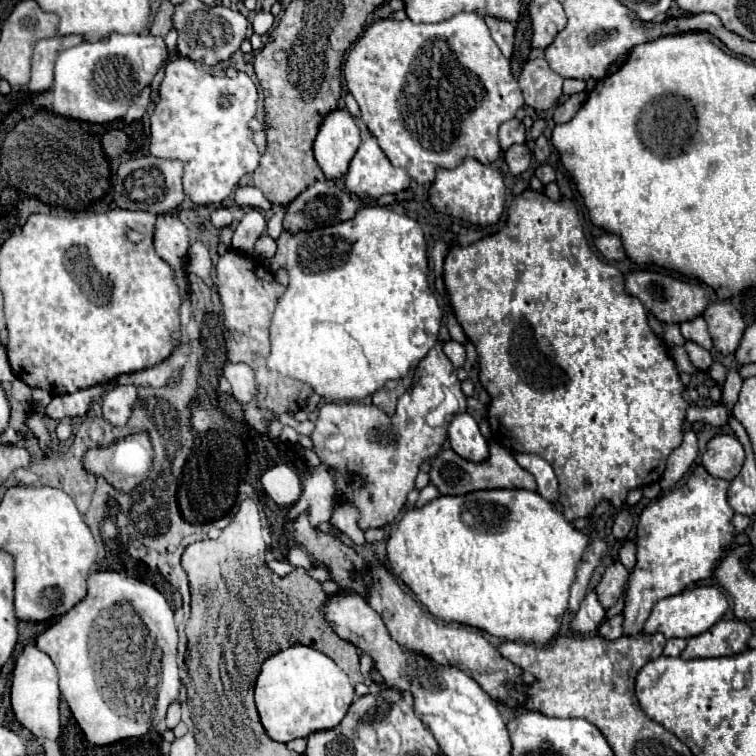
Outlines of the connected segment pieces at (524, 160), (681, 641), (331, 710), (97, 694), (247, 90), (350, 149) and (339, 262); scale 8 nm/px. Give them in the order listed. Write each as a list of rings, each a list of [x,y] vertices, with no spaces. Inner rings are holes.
[[[513,144],[505,150],[505,162],[507,162],[511,174],[521,174],[529,168],[531,152],[525,144]]]
[[[669,638],[663,654],[665,654],[665,656],[679,656],[679,654],[685,650],[685,644],[687,644],[685,638]]]
[[[295,644],[267,658],[255,684],[255,704],[261,724],[275,742],[307,738],[311,732],[335,728],[347,714],[355,690],[347,674],[323,652]]]
[[[93,572],[89,576],[89,590],[87,596],[73,606],[65,616],[61,616],[49,630],[45,630],[39,638],[37,638],[37,648],[43,650],[53,664],[59,670],[59,688],[63,698],[67,700],[77,724],[81,726],[83,734],[87,736],[87,740],[95,746],[103,746],[103,744],[113,744],[117,740],[123,738],[139,738],[143,734],[147,734],[149,728],[157,726],[161,718],[165,718],[165,712],[169,708],[169,704],[173,700],[179,700],[179,686],[181,686],[181,678],[179,678],[179,668],[175,662],[177,656],[177,628],[173,622],[173,610],[169,608],[167,600],[163,598],[161,592],[157,592],[153,586],[129,578],[123,572]],[[129,602],[133,608],[133,650],[131,652],[123,652],[127,654],[127,672],[125,672],[125,684],[121,688],[115,690],[115,698],[111,702],[105,700],[105,696],[101,694],[97,680],[95,680],[95,670],[93,670],[93,660],[89,656],[89,632],[93,626],[93,620],[107,608],[113,608],[117,604]]]
[[[177,56],[165,66],[159,96],[161,100],[151,114],[151,154],[157,158],[177,158],[185,164],[183,188],[195,204],[221,204],[237,182],[259,164],[259,152],[251,140],[253,132],[247,126],[257,110],[257,88],[253,80],[245,72],[239,72],[235,78],[213,76],[193,60]]]
[[[333,110],[325,116],[313,150],[319,168],[329,180],[345,176],[359,142],[359,128],[347,110]]]
[[[387,206],[361,208],[355,214],[355,218],[351,218],[347,222],[341,222],[337,226],[329,226],[329,228],[313,230],[313,232],[299,232],[299,234],[283,232],[279,236],[279,240],[277,240],[277,254],[273,258],[269,258],[269,268],[271,270],[285,268],[287,274],[289,274],[289,286],[287,286],[285,294],[279,298],[279,304],[277,304],[275,314],[273,314],[273,322],[271,322],[271,354],[267,358],[267,364],[269,364],[269,368],[277,370],[283,376],[289,376],[289,378],[295,378],[295,380],[301,380],[301,382],[309,384],[323,398],[331,398],[331,400],[363,400],[363,398],[371,396],[373,392],[381,390],[385,386],[385,382],[405,378],[407,372],[413,366],[417,366],[437,342],[443,310],[441,310],[441,306],[437,302],[437,296],[435,296],[435,292],[431,290],[431,284],[429,284],[427,244],[425,244],[423,230],[415,220],[411,220],[405,214],[397,214]]]

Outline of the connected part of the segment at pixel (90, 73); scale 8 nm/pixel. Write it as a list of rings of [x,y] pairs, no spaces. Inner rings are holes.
[[[109,34],[97,42],[81,42],[61,52],[55,64],[53,112],[65,118],[107,124],[121,120],[133,100],[147,88],[169,58],[163,38],[151,34]]]

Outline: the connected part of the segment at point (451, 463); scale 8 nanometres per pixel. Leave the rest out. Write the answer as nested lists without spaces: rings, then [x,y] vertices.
[[[491,444],[489,458],[483,462],[471,462],[455,454],[451,448],[445,448],[431,460],[431,470],[429,470],[429,482],[439,490],[441,496],[463,496],[473,490],[487,490],[487,488],[525,488],[525,490],[535,490],[535,480],[533,476],[523,470],[513,454],[505,450],[499,444]]]

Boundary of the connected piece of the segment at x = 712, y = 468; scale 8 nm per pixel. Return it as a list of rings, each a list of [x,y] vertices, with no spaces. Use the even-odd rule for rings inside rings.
[[[717,434],[709,440],[707,452],[703,454],[703,466],[715,478],[733,480],[745,460],[741,442],[731,434]]]

